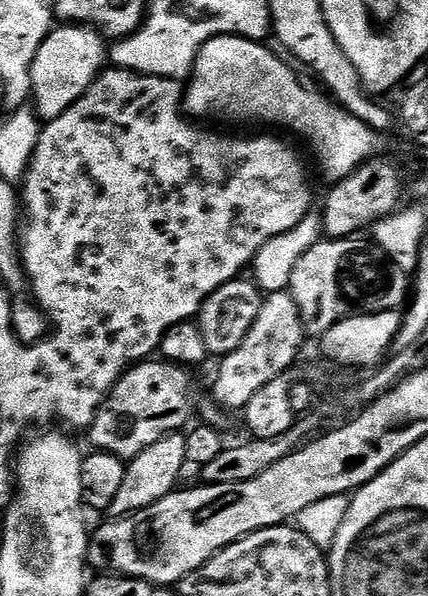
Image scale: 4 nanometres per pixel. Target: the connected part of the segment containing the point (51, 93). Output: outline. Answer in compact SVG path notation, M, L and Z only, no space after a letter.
M87 25L57 26L52 34L44 40L44 44L40 46L40 52L36 55L36 60L32 66L32 95L34 96L34 103L36 99L37 108L35 107L35 110L38 112L39 118L47 121L66 113L66 109L70 109L70 105L74 105L74 101L81 99L86 93L86 89L90 89L92 82L96 80L101 71L105 70L105 67L106 40L99 31Z

